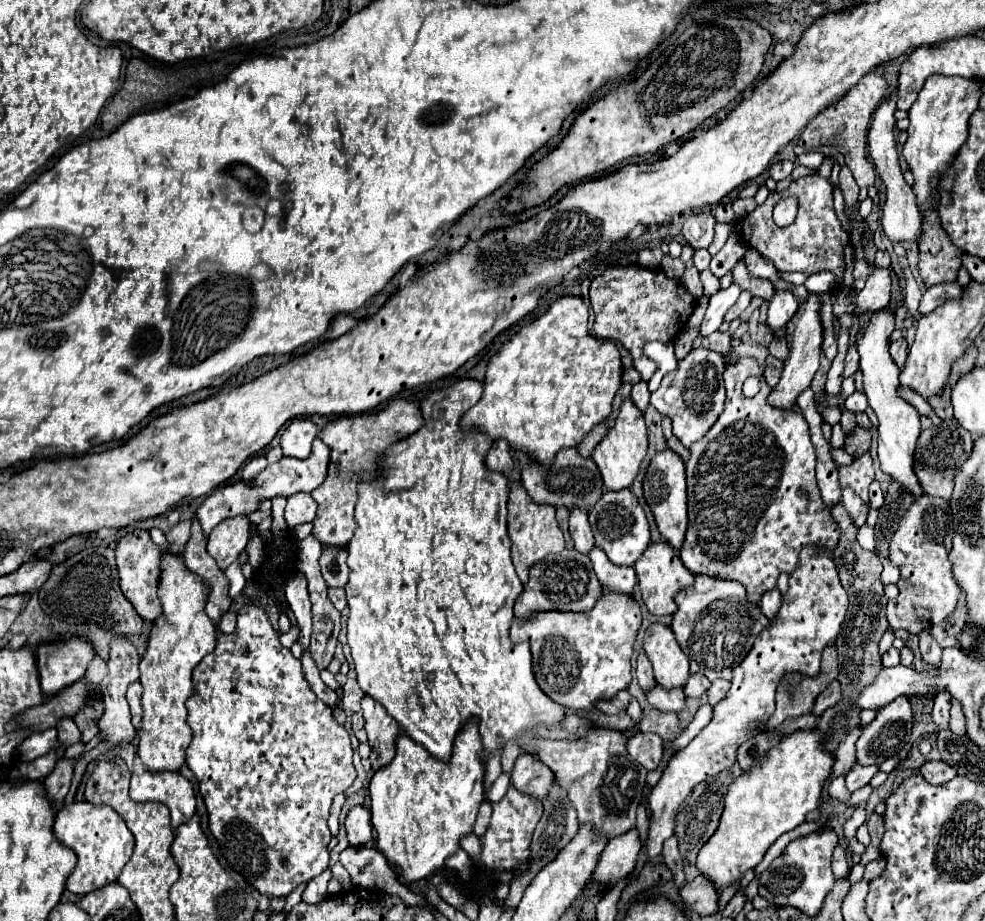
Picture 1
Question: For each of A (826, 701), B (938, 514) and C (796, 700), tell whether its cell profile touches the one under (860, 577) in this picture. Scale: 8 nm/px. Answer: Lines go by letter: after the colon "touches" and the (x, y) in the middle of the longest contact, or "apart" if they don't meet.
A: touches (840, 687)
B: touches (885, 614)
C: touches (837, 661)

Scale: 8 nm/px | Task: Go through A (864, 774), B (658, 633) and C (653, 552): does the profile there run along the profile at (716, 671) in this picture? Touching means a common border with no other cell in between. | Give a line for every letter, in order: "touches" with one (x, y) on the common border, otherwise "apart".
A: apart
B: touches (680, 647)
C: touches (677, 592)

